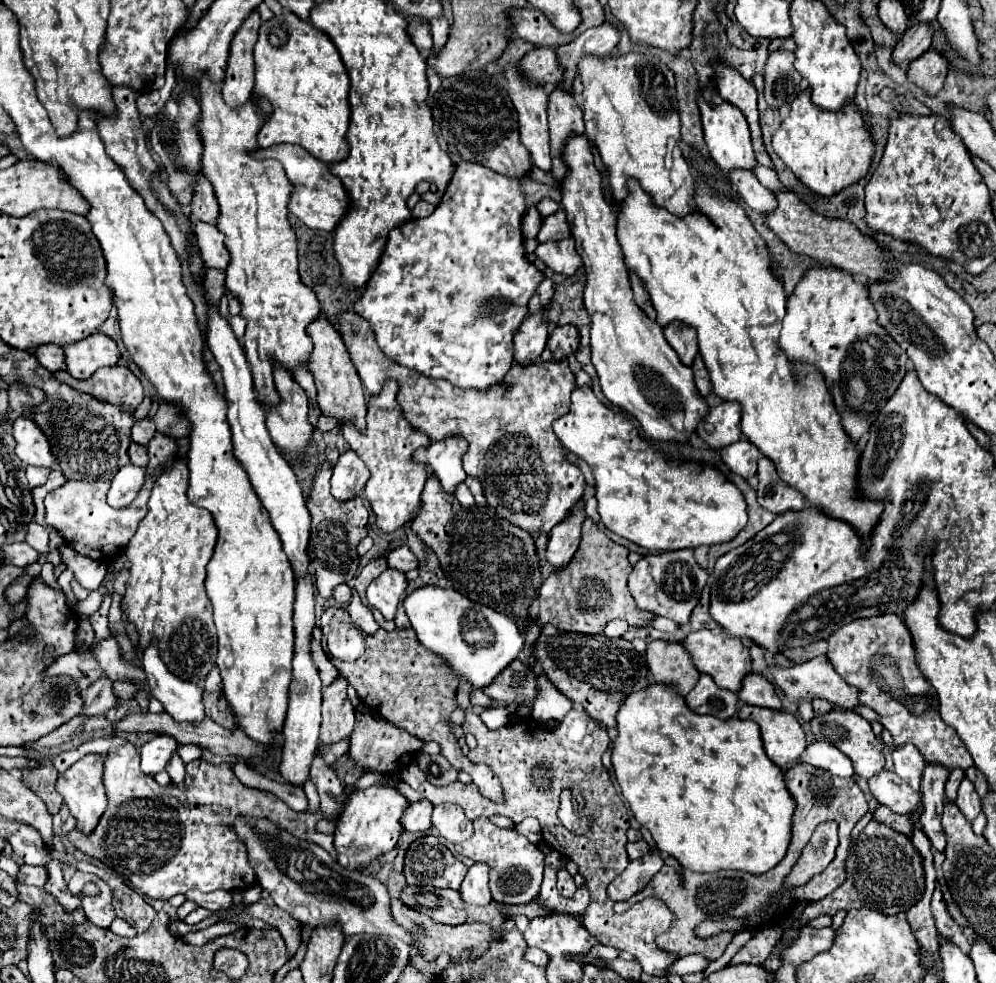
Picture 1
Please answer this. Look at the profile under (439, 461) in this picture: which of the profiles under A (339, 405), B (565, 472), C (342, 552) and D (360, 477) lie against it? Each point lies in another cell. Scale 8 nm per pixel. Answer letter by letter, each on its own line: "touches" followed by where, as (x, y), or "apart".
A: apart
B: touches (463, 453)
C: apart
D: apart

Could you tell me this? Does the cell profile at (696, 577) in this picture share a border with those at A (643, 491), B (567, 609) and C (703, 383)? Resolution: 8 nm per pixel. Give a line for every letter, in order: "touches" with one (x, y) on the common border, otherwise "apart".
A: touches (672, 551)
B: touches (633, 597)
C: apart

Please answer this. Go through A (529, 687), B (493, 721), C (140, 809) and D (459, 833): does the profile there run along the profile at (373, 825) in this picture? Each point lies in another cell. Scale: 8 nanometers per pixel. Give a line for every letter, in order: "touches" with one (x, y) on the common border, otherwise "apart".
A: apart
B: apart
C: touches (334, 846)
D: apart

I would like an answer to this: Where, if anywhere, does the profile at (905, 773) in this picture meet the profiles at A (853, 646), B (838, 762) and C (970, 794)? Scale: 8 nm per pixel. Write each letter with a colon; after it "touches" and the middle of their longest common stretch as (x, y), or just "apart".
A: touches (916, 747)
B: apart
C: apart

